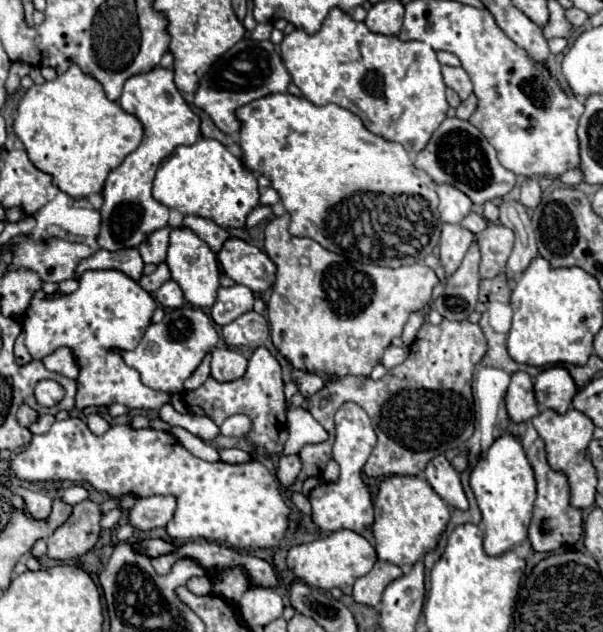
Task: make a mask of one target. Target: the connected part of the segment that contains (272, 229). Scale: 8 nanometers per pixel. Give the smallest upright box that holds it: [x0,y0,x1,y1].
[266,216,438,380]

